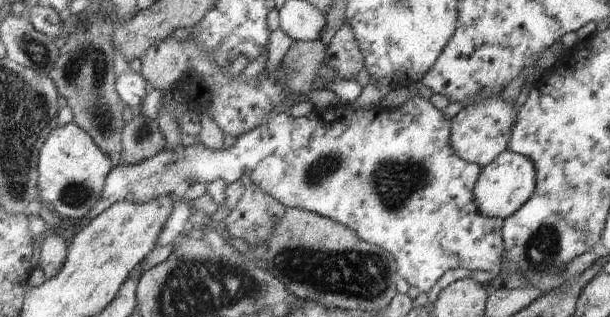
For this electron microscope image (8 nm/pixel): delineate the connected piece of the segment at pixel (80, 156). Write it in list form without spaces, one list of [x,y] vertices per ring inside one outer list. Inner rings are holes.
[[[73,122],[57,126],[39,150],[37,158],[39,199],[59,217],[73,219],[87,216],[101,198],[107,174],[114,168],[111,160],[95,145],[89,134]]]

